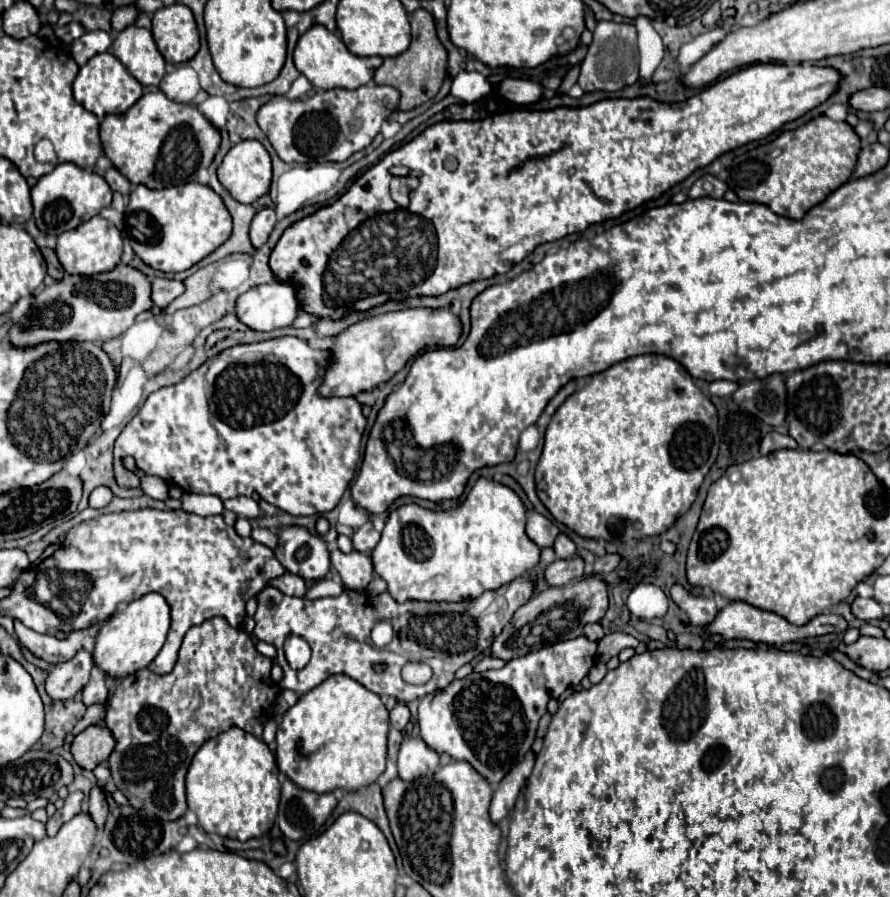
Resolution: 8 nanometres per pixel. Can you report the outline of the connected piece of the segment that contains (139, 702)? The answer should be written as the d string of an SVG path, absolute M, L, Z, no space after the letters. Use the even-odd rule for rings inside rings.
M214 617L186 633L172 673L156 675L150 669L140 669L138 673L122 679L108 703L104 723L116 739L116 747L108 759L110 773L116 787L128 797L130 805L134 809L150 811L162 821L178 821L186 813L184 779L196 751L212 735L220 735L232 725L252 733L254 737L262 735L268 721L266 703L274 703L280 693L280 685L270 677L270 669L272 661L256 651L248 633L240 627L230 627L230 623L222 617Z

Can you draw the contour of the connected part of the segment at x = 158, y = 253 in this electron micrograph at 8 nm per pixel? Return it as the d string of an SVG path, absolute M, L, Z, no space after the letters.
M184 183L166 189L148 189L138 185L130 193L124 213L122 239L152 269L178 273L190 269L218 249L230 237L230 233L230 213L208 185Z

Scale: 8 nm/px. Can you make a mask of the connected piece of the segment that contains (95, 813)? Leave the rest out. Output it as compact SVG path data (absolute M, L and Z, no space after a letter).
M94 787L92 793L90 793L88 815L96 823L98 833L102 833L102 827L104 827L104 821L106 821L106 815L108 815L108 805L106 805L106 799L104 799L104 791L100 787Z

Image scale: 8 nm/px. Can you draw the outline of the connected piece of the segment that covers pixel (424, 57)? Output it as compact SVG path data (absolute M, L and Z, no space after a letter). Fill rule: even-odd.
M416 9L410 15L410 23L412 23L412 43L410 43L408 51L404 51L398 57L384 59L384 63L378 67L378 71L374 75L374 81L378 85L396 87L402 93L402 99L398 103L400 111L410 111L414 107L420 107L428 99L432 99L440 91L440 87L444 83L446 65L448 65L446 49L436 37L434 17L428 11L424 11L424 9Z

